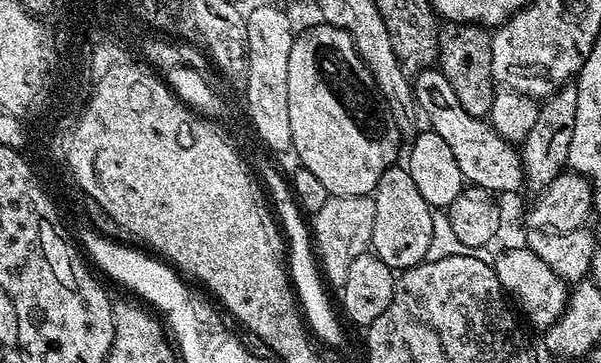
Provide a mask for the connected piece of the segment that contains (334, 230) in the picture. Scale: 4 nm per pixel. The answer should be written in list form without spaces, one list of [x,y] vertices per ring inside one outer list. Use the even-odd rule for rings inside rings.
[[[367,194],[343,196],[342,198],[331,196],[323,204],[323,208],[312,215],[311,234],[315,239],[315,250],[319,255],[324,277],[329,282],[333,281],[337,288],[344,287],[347,272],[355,256],[366,253],[370,249],[374,228],[375,200]]]

